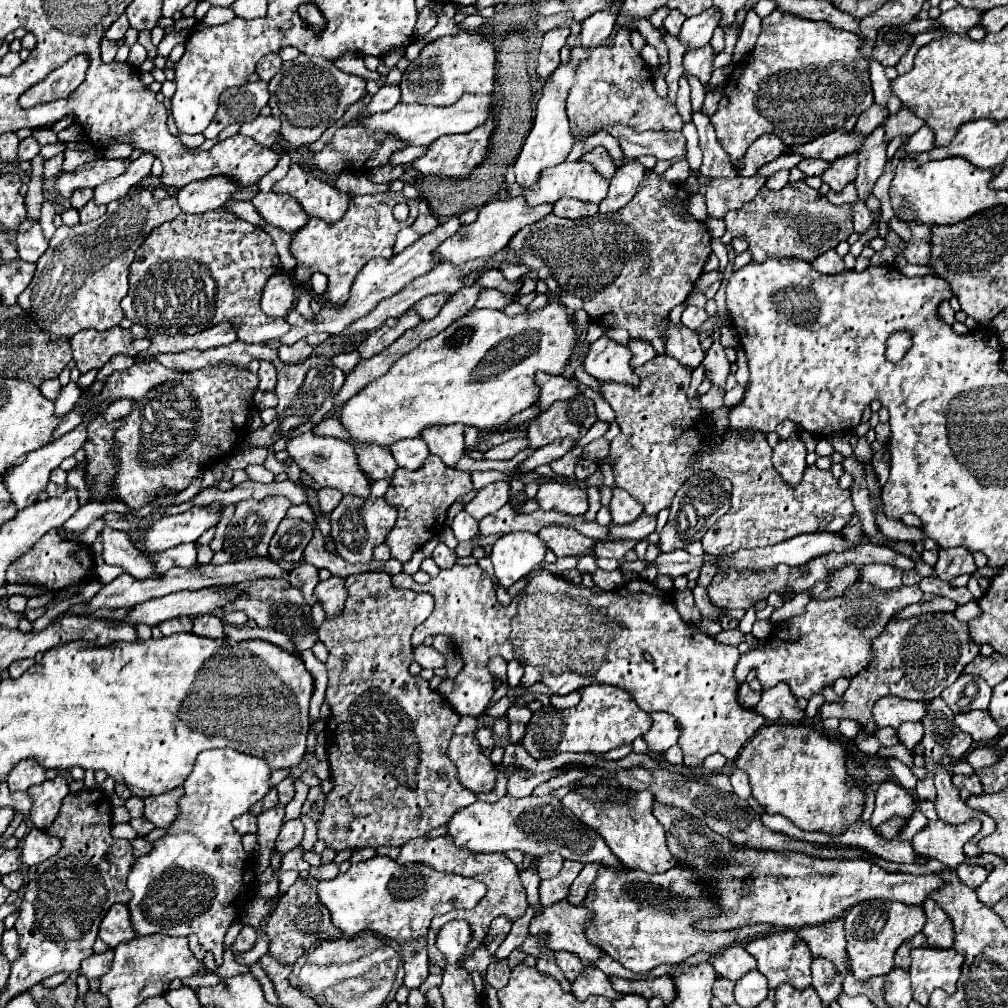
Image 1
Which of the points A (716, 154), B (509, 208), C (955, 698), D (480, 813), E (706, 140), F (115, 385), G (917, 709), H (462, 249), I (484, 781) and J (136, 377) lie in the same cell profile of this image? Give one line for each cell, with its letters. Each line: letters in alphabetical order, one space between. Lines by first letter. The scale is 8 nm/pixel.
A E
B H
C
D
F J
G
I

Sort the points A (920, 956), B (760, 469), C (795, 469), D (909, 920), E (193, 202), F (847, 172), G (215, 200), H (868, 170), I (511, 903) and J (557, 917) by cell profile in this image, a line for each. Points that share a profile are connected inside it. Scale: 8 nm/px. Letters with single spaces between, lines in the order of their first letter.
A
B
C
D
E G
F
H
I
J

